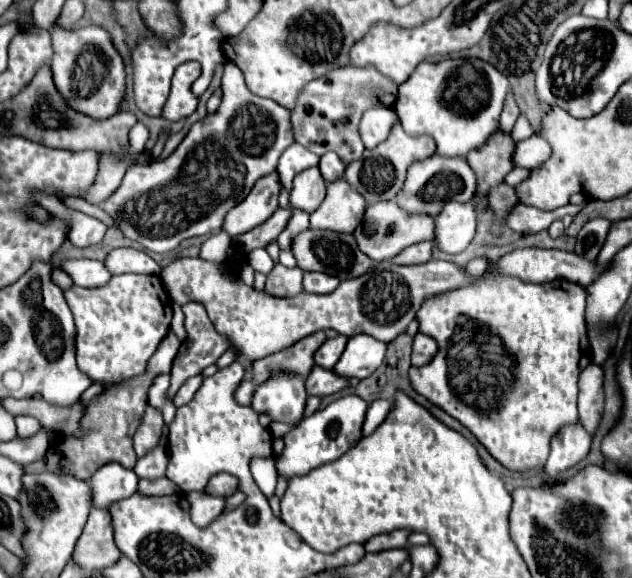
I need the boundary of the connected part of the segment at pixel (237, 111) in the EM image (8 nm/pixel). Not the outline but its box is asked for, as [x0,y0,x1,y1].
[102,63,294,253]

